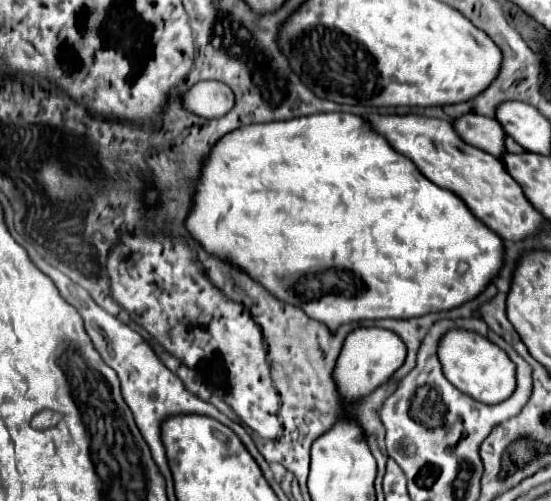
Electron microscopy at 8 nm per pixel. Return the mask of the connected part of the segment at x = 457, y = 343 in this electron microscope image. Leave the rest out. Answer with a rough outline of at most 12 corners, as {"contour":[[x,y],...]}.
{"contour":[[487,337],[439,339],[445,377],[493,405],[515,391],[515,363]]}

